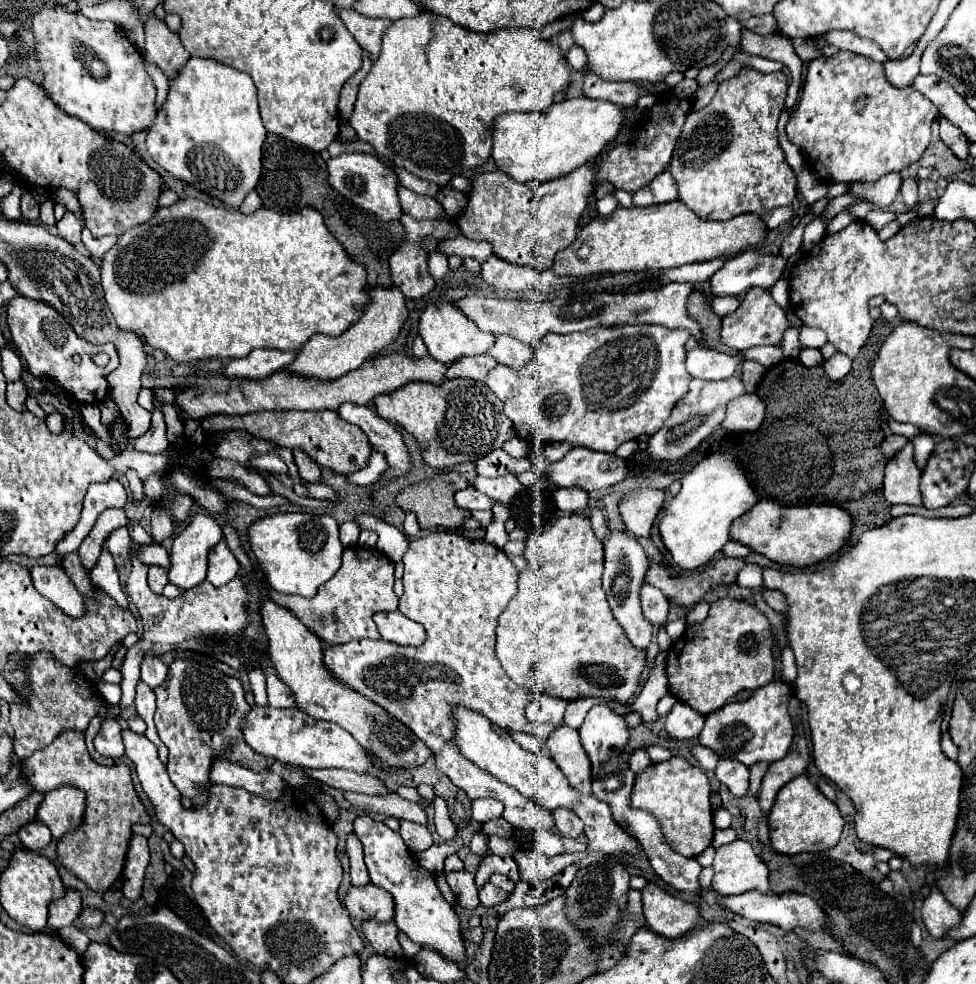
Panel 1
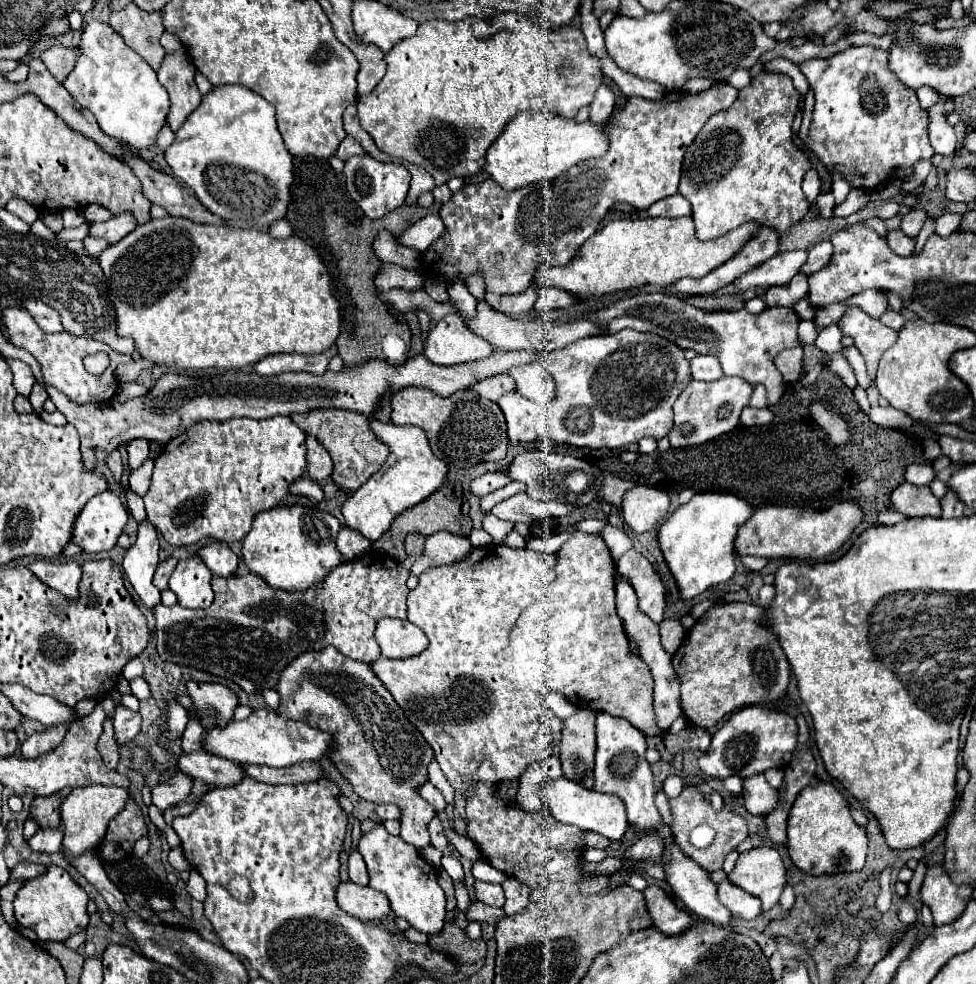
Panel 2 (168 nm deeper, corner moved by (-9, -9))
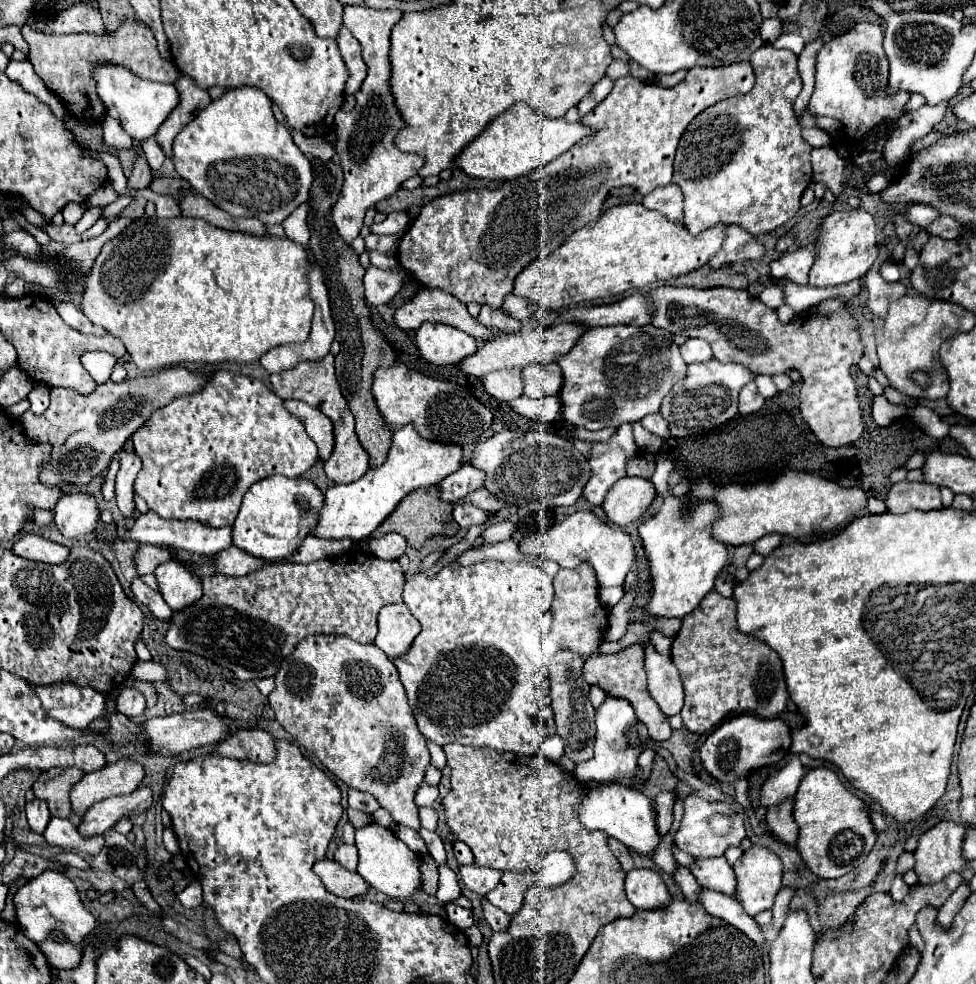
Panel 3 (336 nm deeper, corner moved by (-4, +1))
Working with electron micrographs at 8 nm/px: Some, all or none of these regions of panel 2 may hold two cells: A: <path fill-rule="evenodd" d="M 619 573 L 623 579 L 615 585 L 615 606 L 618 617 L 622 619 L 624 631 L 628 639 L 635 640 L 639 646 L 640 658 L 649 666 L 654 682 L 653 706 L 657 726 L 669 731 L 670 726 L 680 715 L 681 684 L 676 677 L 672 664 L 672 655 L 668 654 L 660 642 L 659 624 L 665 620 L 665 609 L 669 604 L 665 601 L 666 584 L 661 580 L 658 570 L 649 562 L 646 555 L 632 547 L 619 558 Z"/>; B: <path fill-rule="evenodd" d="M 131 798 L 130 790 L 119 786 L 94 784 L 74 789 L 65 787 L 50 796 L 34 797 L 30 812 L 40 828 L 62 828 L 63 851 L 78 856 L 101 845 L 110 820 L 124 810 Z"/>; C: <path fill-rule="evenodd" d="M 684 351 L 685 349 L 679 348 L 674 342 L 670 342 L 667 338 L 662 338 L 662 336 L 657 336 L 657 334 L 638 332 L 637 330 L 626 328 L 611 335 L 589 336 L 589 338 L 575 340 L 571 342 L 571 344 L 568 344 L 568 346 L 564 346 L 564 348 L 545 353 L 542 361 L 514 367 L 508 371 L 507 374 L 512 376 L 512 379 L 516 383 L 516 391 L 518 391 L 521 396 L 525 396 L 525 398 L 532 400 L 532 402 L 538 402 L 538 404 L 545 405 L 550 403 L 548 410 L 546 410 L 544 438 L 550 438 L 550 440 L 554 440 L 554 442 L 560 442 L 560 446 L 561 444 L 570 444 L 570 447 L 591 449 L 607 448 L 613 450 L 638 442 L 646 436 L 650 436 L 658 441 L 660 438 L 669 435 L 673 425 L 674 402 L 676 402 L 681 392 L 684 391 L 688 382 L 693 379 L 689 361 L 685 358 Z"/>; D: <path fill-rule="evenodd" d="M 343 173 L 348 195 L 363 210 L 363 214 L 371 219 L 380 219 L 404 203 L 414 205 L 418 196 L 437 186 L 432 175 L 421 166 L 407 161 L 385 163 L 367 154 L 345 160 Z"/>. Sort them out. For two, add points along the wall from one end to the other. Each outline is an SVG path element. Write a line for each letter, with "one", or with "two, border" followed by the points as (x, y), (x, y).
A: two, border (623, 579), (626, 580), (637, 597), (637, 608), (658, 624)
B: two, border (72, 788), (60, 804), (60, 825), (62, 827)
C: two, border (539, 362), (554, 380), (554, 398), (548, 402)
D: two, border (400, 163), (411, 176), (405, 202)

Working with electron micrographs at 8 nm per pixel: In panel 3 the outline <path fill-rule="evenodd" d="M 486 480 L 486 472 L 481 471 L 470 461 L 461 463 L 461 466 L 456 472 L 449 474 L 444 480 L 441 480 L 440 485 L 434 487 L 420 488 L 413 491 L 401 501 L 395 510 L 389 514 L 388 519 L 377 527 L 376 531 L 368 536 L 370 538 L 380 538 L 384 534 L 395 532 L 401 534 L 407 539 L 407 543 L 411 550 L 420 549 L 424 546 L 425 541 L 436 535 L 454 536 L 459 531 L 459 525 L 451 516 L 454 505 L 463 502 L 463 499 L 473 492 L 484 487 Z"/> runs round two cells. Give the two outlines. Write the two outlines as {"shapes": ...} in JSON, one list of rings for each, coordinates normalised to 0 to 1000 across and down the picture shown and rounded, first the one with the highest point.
{"shapes":[[[[482,468],[472,471],[467,480],[460,482],[451,491],[452,508],[460,511],[472,511],[480,503],[496,495],[498,480],[493,479]]],[[[451,493],[445,495],[430,496],[423,499],[411,509],[405,518],[399,522],[398,527],[386,536],[385,540],[377,545],[379,547],[389,547],[393,543],[405,541],[411,543],[417,548],[417,552],[421,559],[430,558],[434,555],[435,550],[447,544],[465,545],[470,540],[470,534],[464,528],[462,524],[466,511],[460,511],[452,508]]]]}

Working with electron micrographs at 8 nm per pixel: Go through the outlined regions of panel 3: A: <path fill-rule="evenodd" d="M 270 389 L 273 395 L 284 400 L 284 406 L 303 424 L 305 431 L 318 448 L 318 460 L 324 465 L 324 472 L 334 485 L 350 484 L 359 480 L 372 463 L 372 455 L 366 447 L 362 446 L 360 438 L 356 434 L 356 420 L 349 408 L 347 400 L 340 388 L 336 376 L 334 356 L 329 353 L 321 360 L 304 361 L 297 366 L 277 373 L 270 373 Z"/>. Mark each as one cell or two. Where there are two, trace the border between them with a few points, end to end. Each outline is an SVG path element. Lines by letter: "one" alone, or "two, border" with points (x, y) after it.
A: two, border (284, 401), (304, 401), (316, 407), (332, 423), (333, 446), (323, 464)

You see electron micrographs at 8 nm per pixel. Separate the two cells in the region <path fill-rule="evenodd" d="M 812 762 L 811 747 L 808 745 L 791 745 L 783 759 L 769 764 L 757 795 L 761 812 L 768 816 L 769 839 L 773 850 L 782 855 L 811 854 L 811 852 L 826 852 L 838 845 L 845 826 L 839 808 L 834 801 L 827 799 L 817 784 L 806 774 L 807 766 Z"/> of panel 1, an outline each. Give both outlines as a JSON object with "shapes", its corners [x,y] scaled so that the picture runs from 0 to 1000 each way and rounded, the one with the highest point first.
{"shapes":[[[[810,757],[802,771],[788,776],[776,808],[778,819],[783,828],[789,826],[796,805],[814,790],[826,787],[827,778],[832,774],[831,759]]],[[[827,787],[814,790],[796,805],[796,811],[786,829],[790,860],[801,869],[851,864],[861,856],[866,839],[866,833],[856,815],[847,812]]]]}

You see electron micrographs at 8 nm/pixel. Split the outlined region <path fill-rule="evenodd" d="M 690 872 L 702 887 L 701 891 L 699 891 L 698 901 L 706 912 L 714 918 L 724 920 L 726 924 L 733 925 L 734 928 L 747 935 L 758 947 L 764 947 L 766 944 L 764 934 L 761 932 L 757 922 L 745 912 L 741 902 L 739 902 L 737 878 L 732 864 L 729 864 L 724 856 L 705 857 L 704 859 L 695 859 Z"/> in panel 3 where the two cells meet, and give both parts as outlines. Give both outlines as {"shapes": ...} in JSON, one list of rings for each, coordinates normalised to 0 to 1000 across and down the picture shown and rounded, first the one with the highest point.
{"shapes":[[[[742,870],[712,873],[707,886],[719,903],[740,907],[744,911],[756,914],[753,885]]],[[[718,903],[715,916],[726,930],[742,935],[744,939],[751,940],[752,943],[765,950],[777,962],[784,961],[785,953],[783,949],[772,932],[763,927],[757,914],[744,911],[740,907]]]]}

